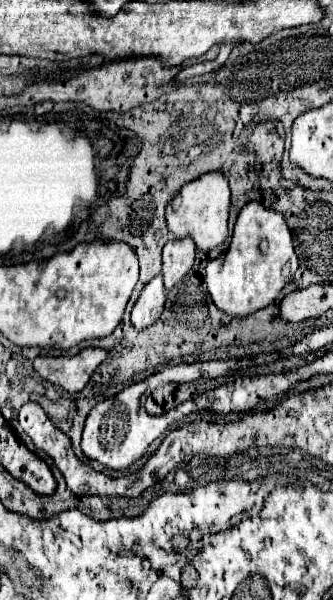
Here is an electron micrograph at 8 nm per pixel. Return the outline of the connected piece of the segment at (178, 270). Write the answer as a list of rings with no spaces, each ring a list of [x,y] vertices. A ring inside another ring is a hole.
[[[168,241],[162,253],[162,277],[166,289],[180,283],[194,265],[196,247],[192,241]]]

